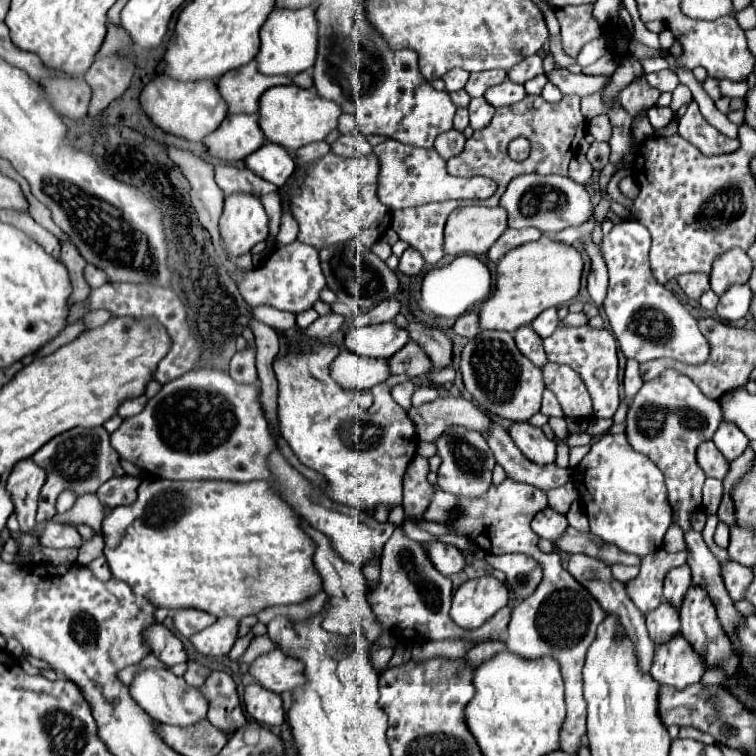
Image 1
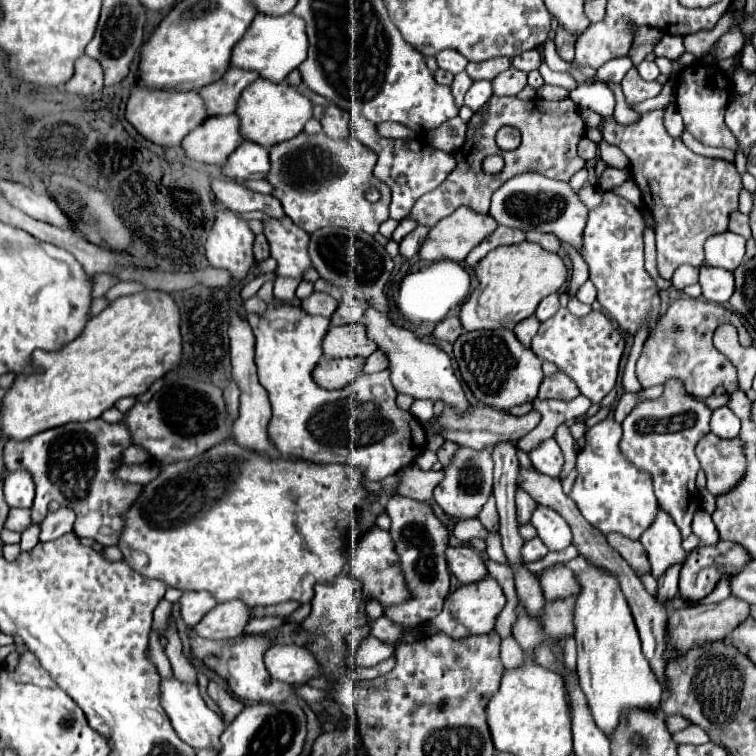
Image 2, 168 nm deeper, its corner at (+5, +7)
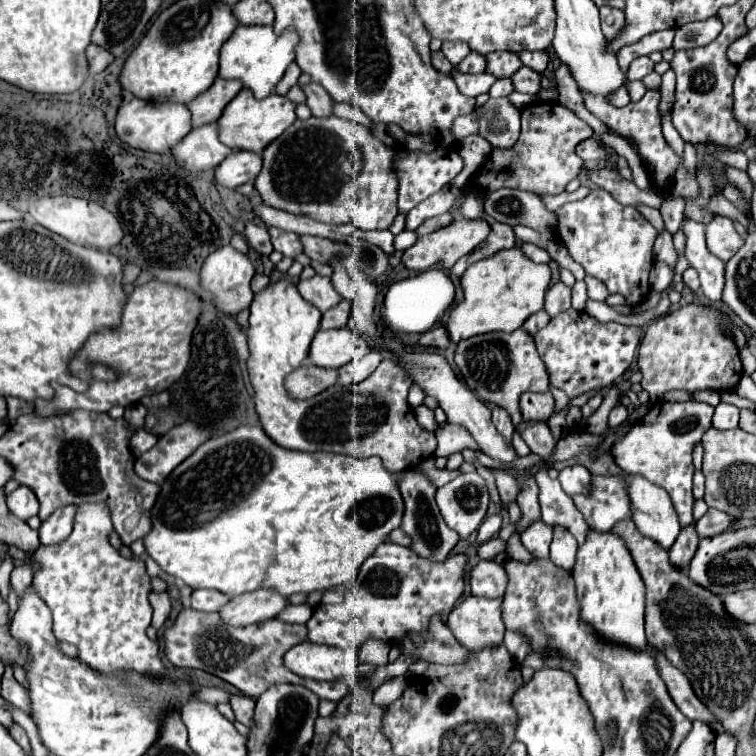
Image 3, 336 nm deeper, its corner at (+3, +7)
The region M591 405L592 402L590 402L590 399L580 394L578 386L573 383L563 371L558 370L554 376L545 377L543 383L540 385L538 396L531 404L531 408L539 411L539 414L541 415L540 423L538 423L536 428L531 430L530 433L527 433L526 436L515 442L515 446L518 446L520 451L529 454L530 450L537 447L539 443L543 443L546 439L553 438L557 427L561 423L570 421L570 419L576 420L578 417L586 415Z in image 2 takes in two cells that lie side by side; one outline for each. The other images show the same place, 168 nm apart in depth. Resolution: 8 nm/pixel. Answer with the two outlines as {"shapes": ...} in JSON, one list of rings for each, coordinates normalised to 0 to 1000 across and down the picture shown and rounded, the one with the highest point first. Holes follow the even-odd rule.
{"shapes":[[[[738,489],[733,497],[720,500],[708,528],[755,530],[765,522],[769,522],[765,511],[745,491]]],[[[765,522],[755,530],[716,529],[714,526],[705,529],[702,540],[713,544],[716,549],[714,560],[701,573],[681,585],[681,590],[685,590],[688,597],[700,601],[701,595],[710,591],[713,586],[731,579],[742,560],[754,557],[754,554],[762,556],[765,552],[775,549],[782,536],[780,528],[772,525],[772,522]]]]}

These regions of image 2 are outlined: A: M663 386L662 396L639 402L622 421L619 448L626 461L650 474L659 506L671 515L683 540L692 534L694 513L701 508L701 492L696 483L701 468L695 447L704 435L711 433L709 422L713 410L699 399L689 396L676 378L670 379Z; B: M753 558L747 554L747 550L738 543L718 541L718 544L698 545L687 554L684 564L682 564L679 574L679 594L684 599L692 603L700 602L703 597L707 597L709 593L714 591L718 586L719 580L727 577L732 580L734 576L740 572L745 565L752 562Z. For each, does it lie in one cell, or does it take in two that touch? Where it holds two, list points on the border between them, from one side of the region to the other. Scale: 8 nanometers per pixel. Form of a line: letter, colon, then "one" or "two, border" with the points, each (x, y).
A: one
B: one

